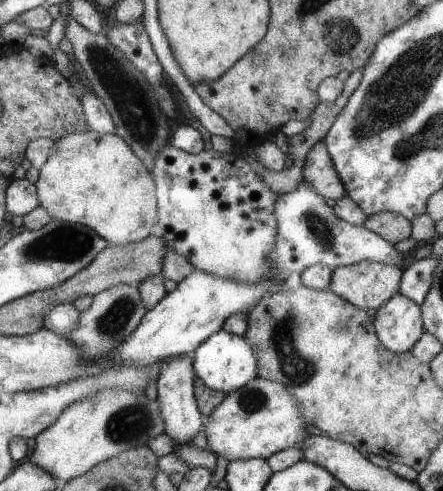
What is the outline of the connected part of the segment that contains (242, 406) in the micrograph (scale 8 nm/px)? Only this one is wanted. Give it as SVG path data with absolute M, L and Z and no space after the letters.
M259 376L234 390L233 393L226 394L204 420L202 432L207 439L206 449L215 456L226 458L228 462L248 458L266 459L284 448L301 445L306 436L309 436L305 431L305 422L293 394L280 382L262 379Z

